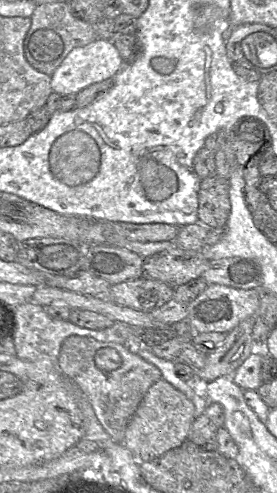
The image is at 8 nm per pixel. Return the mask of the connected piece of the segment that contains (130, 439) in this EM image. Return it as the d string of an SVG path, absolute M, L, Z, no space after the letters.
M160 379L148 389L130 419L123 445L138 461L152 461L182 445L188 439L194 420L193 402L170 383Z

